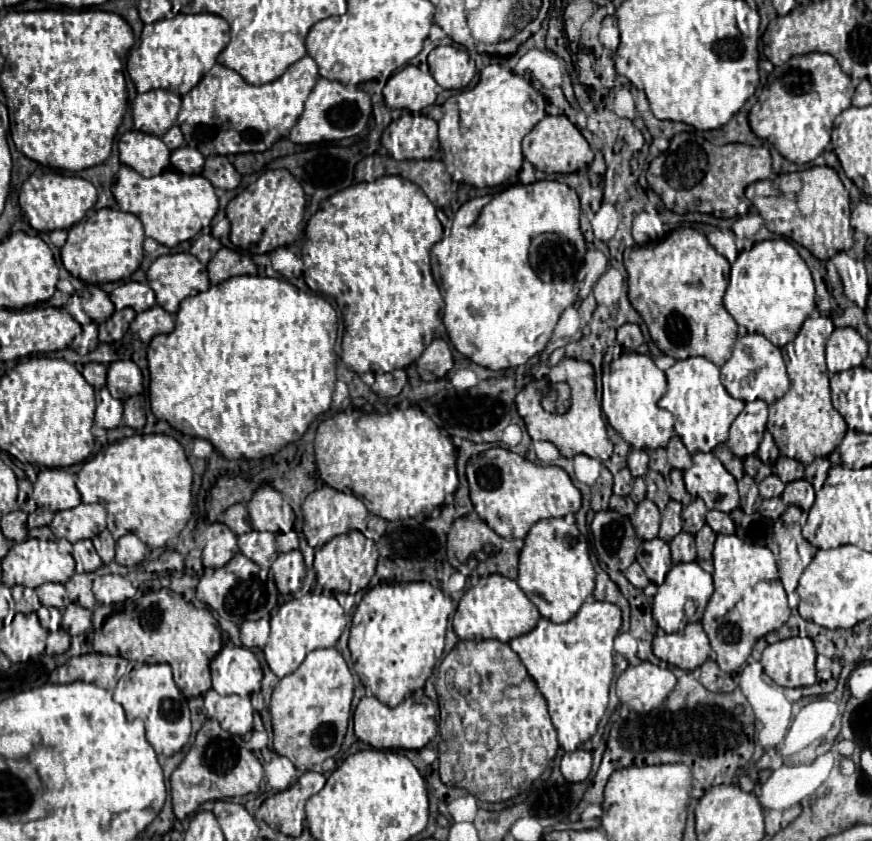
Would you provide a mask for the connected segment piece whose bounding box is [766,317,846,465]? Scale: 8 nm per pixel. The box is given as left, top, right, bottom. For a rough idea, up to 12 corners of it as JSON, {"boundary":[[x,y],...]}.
{"boundary":[[828,317],[783,348],[788,393],[770,405],[780,453],[808,465],[846,433],[832,407]]}

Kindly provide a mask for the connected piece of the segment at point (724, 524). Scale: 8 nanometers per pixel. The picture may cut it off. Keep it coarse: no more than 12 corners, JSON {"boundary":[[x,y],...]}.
{"boundary":[[708,511],[706,523],[716,533],[734,533],[728,513]]}

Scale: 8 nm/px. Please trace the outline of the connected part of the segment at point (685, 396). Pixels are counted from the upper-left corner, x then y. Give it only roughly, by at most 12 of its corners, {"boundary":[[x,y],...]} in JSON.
{"boundary":[[706,357],[676,361],[658,407],[690,455],[728,439],[744,403]]}

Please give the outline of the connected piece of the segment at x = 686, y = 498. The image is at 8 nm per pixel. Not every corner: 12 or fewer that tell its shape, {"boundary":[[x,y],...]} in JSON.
{"boundary":[[682,471],[670,473],[670,497],[684,507],[692,501],[688,495]]}

